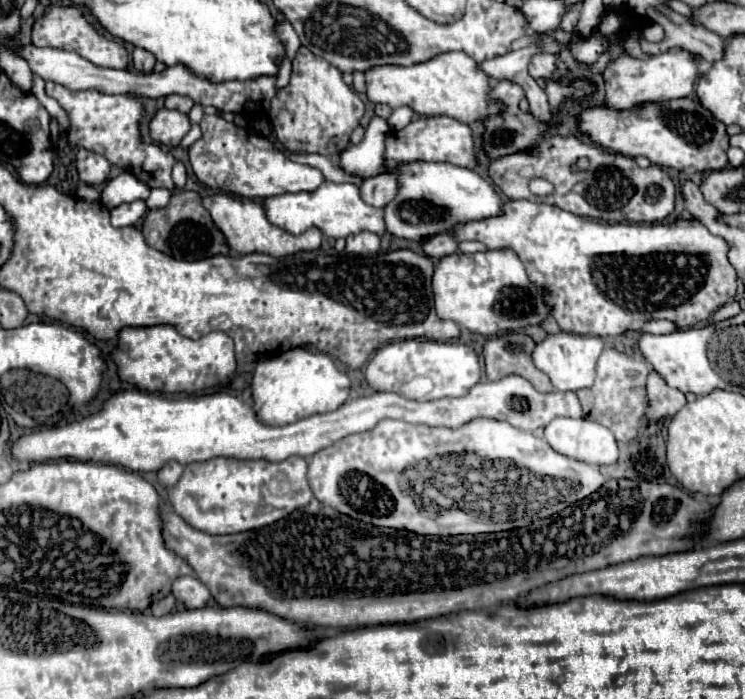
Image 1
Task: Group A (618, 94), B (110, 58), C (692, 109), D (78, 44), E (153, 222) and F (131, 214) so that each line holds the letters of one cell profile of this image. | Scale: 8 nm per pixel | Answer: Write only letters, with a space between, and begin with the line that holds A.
A
B D
C
E
F

